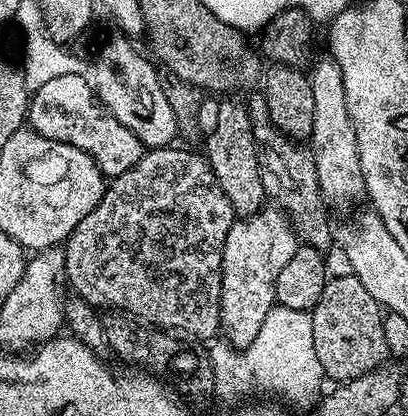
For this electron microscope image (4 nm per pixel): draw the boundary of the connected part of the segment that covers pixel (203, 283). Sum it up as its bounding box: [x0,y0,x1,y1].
[63,147,234,343]

